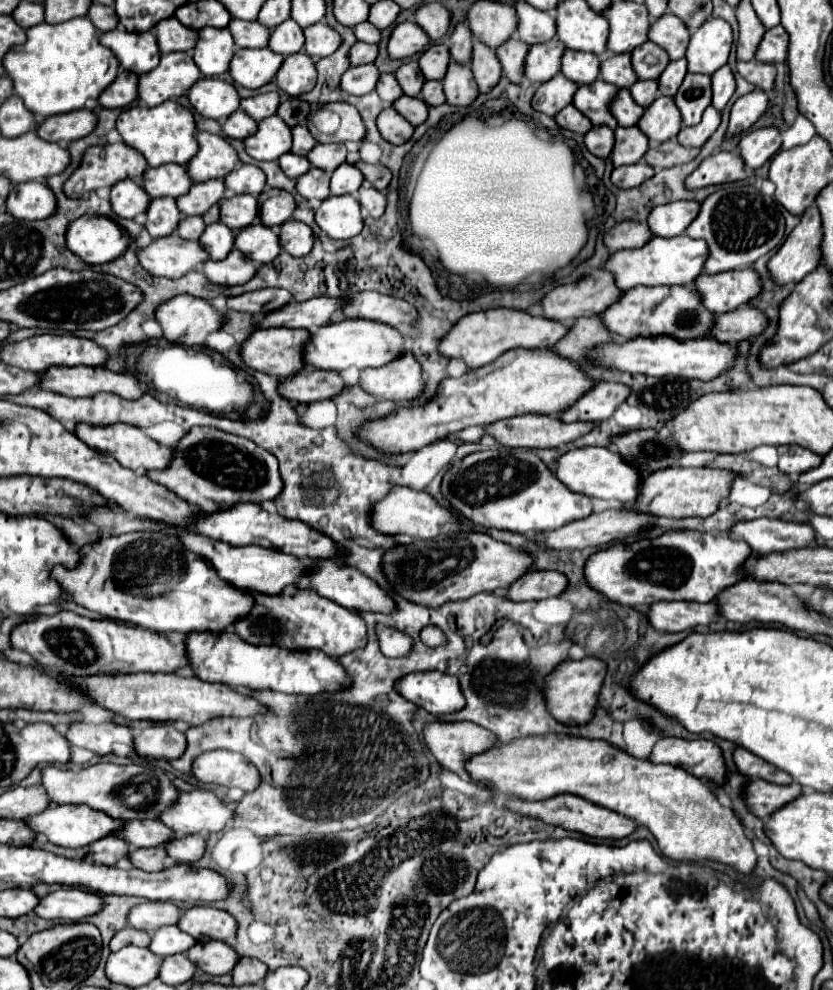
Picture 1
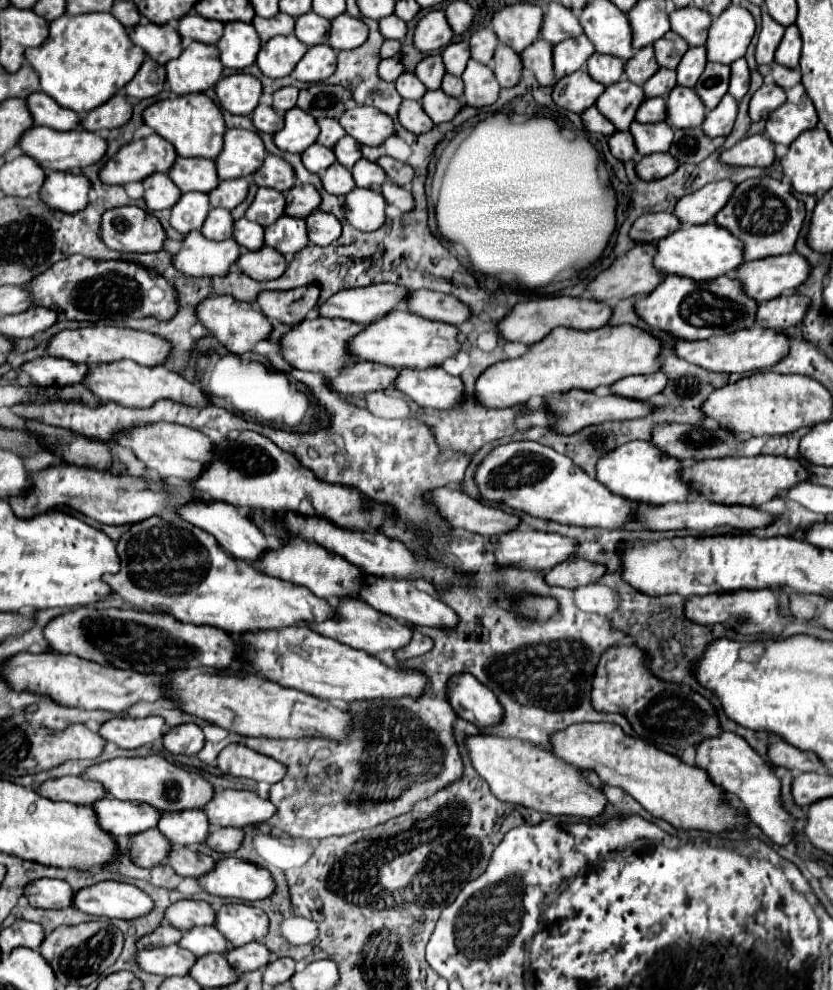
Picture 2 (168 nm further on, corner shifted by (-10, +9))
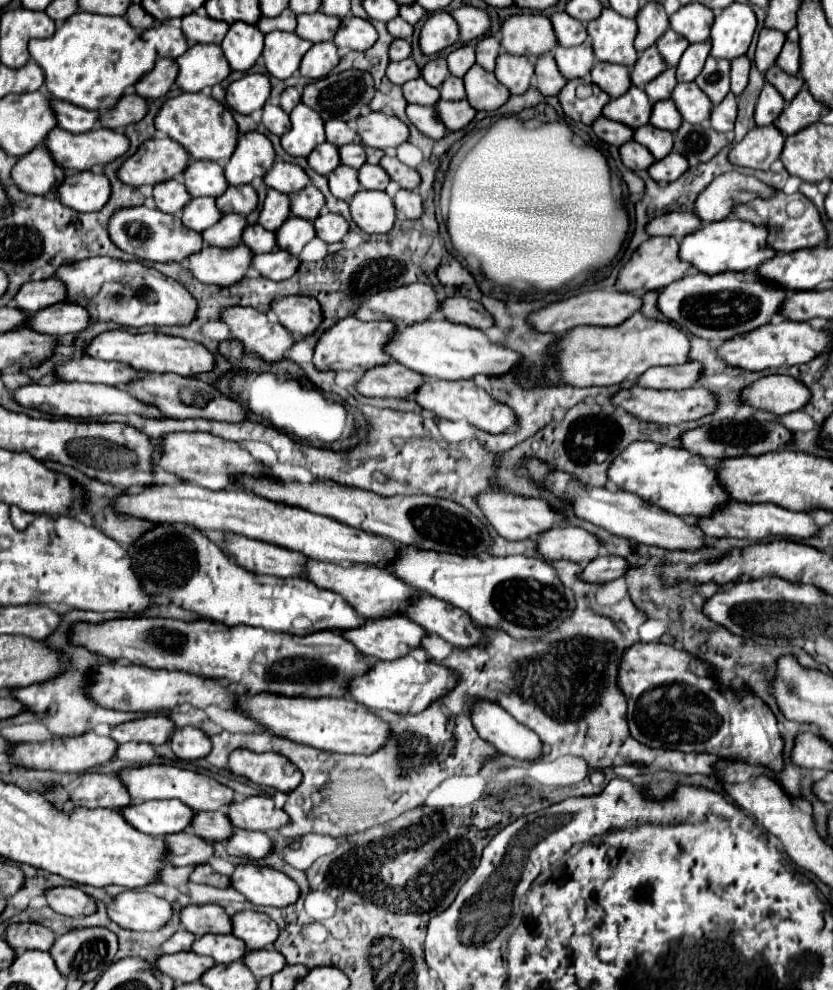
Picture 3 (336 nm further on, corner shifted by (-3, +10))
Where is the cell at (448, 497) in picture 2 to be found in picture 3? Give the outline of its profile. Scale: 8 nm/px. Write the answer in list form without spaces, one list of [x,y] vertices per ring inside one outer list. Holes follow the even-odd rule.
[[[480,492],[474,496],[474,502],[478,508],[484,512],[488,524],[496,530],[498,536],[506,540],[524,540],[524,538],[536,538],[540,532],[552,528],[554,524],[562,524],[562,516],[554,514],[548,506],[548,502],[540,498],[520,498],[512,494],[502,494],[502,492]]]

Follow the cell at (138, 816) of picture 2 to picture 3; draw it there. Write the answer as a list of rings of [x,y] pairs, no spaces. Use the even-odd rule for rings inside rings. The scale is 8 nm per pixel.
[[[148,800],[142,804],[128,804],[118,812],[132,828],[150,836],[182,832],[194,816],[194,812],[178,800]]]

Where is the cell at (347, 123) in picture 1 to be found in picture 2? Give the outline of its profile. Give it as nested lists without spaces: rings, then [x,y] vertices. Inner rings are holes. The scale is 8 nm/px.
[[[375,107],[347,109],[339,123],[361,145],[383,145],[385,139],[395,135],[393,119]]]

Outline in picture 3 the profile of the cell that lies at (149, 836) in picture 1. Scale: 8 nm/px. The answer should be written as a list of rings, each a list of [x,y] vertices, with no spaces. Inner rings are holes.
[[[224,810],[194,812],[188,830],[196,836],[202,836],[202,840],[224,842],[232,832],[232,824]]]

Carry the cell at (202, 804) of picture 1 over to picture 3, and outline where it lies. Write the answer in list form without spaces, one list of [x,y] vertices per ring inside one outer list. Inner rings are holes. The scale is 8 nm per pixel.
[[[248,796],[244,800],[234,800],[226,806],[226,816],[234,826],[246,830],[268,832],[288,824],[286,812],[276,808],[270,796]]]

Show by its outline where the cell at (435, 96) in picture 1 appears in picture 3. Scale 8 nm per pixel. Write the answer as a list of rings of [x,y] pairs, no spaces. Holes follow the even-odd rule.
[[[448,76],[440,86],[440,96],[444,100],[460,100],[460,98],[464,98],[466,96],[464,82],[460,78],[456,78],[456,76]]]

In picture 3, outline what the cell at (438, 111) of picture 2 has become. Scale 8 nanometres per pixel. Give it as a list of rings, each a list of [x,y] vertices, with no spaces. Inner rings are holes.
[[[438,100],[434,104],[440,122],[448,128],[448,130],[460,130],[464,128],[476,114],[476,110],[466,102],[466,100],[458,100],[458,102],[450,102],[450,100]]]

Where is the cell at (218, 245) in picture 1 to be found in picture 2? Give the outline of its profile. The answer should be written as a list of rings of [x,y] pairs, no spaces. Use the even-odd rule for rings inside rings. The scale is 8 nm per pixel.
[[[239,219],[235,221],[235,227],[233,227],[233,239],[245,247],[247,251],[257,251],[265,245],[263,241],[263,235],[265,235],[265,229],[253,221],[247,221],[247,219]]]

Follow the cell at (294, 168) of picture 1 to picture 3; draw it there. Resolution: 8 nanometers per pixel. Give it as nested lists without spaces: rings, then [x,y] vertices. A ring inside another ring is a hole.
[[[324,142],[324,144],[318,144],[310,156],[308,156],[308,164],[310,168],[314,168],[318,174],[326,176],[328,172],[334,170],[334,166],[340,164],[340,154],[338,154],[338,148]]]

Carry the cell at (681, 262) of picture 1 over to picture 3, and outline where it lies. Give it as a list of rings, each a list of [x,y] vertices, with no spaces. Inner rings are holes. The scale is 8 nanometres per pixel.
[[[730,216],[718,222],[706,222],[702,228],[694,230],[692,234],[684,236],[680,242],[678,258],[682,262],[688,262],[692,268],[704,272],[704,274],[718,274],[718,272],[728,272],[728,270],[756,270],[758,264],[764,260],[776,256],[772,248],[764,246],[768,230],[764,226],[754,226],[742,220],[732,220]]]

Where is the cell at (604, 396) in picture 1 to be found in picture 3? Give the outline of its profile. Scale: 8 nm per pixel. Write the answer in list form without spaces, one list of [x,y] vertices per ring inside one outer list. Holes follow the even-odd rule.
[[[694,362],[680,364],[680,366],[650,368],[650,372],[644,372],[640,378],[636,378],[636,384],[642,388],[654,388],[654,390],[684,390],[684,388],[692,388],[700,372],[702,372],[702,366]]]

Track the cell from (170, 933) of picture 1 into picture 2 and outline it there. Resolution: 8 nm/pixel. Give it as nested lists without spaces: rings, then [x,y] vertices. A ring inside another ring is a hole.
[[[195,927],[189,933],[183,933],[179,947],[189,949],[197,957],[203,957],[209,953],[225,953],[231,945],[215,927]]]

